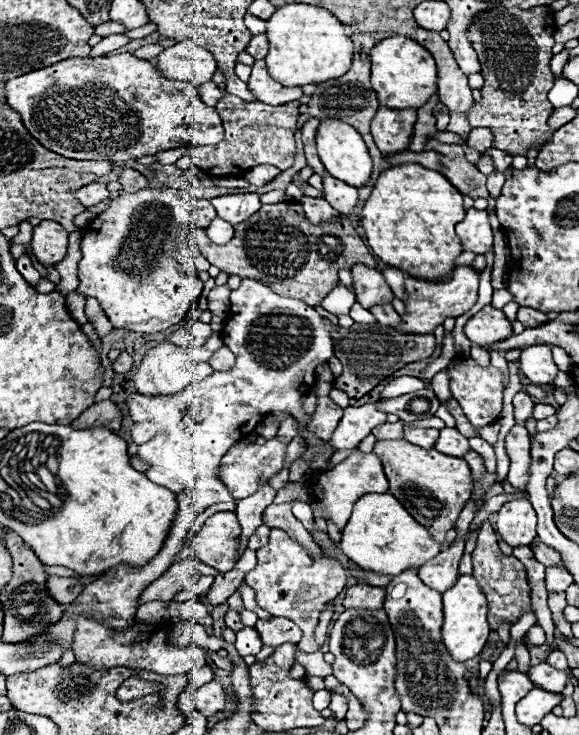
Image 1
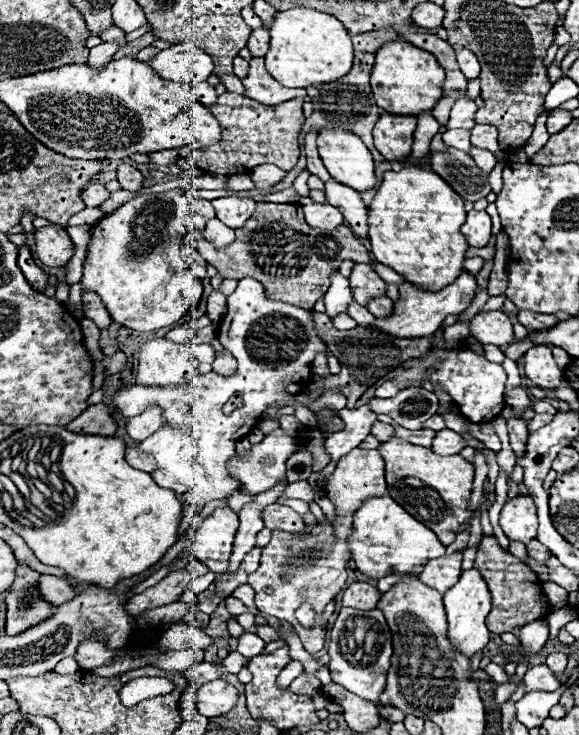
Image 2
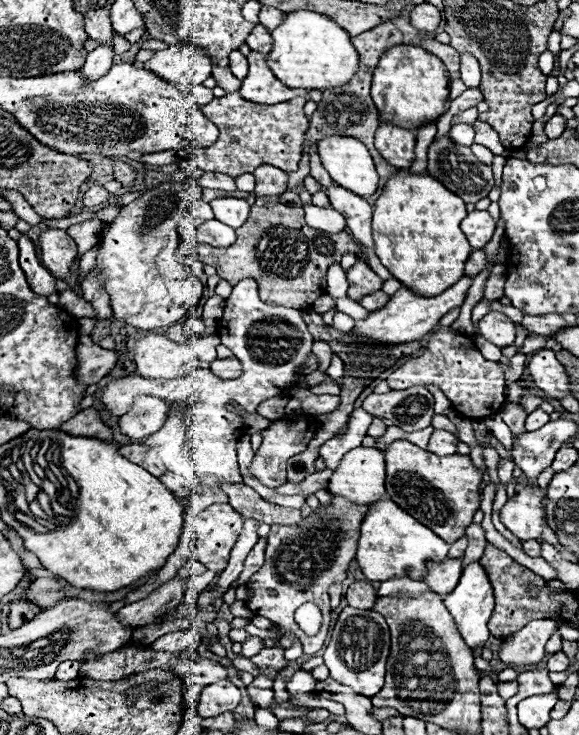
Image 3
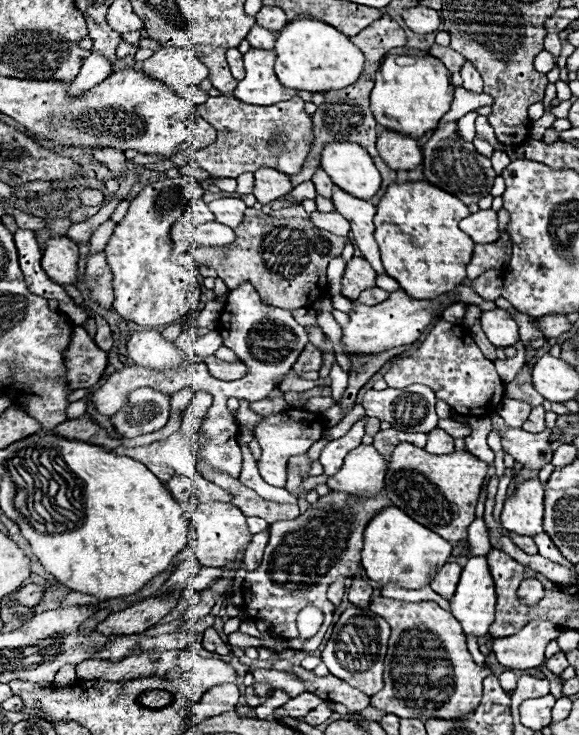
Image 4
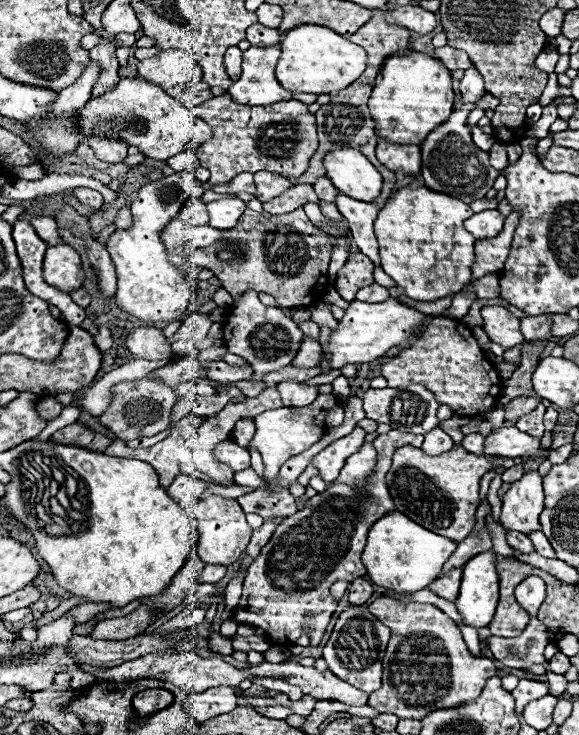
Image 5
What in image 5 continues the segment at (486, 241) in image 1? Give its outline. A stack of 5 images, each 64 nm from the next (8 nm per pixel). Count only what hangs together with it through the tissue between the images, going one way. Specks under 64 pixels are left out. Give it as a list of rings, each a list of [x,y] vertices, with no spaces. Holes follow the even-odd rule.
[[[482,210],[474,216],[470,216],[468,220],[464,220],[464,228],[476,240],[498,236],[502,230],[502,224],[504,224],[504,216],[498,210]]]

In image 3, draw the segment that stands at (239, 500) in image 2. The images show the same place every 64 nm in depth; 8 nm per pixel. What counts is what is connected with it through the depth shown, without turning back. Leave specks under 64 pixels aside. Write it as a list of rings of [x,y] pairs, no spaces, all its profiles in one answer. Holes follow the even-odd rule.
[[[224,484],[222,490],[228,494],[230,506],[242,516],[272,524],[298,524],[302,520],[298,509],[280,506],[262,499],[246,484]]]

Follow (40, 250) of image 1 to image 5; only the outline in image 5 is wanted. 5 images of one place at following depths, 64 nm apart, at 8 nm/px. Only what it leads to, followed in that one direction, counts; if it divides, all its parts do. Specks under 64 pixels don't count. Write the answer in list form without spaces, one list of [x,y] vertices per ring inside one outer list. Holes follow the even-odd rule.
[[[56,244],[46,248],[44,256],[44,278],[50,286],[56,286],[64,292],[82,288],[84,272],[80,254],[68,244]]]

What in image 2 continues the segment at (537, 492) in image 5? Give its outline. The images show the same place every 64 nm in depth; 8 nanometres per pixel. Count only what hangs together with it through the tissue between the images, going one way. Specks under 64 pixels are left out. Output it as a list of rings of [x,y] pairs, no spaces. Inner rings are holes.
[[[516,496],[510,498],[500,512],[500,526],[504,534],[512,542],[524,542],[536,538],[538,518],[536,518],[536,506],[530,496]]]

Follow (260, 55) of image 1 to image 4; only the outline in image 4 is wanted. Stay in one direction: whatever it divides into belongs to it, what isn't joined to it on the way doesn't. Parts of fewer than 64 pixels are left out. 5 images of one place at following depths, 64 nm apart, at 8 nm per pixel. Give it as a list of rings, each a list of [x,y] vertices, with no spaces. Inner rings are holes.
[[[252,26],[252,30],[248,32],[246,40],[250,42],[252,48],[274,48],[274,42],[276,42],[276,32],[272,30],[266,30],[262,26]]]

